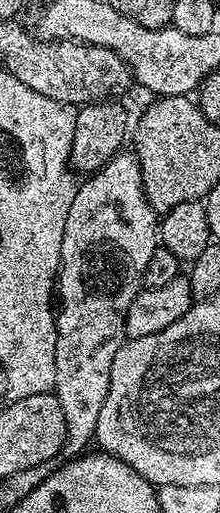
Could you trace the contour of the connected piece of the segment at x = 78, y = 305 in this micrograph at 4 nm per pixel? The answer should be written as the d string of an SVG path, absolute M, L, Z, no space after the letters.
M135 151L117 152L106 166L85 180L88 181L77 187L70 210L66 210L58 273L54 391L58 402L62 402L62 414L66 417L68 441L63 453L68 458L81 455L95 441L98 414L102 414L102 402L106 402L106 390L110 390L110 366L114 366L114 354L118 354L126 339L126 314L130 302L134 302L144 283L146 262L150 262L150 254L154 254L158 246L158 213L152 209L144 193Z

